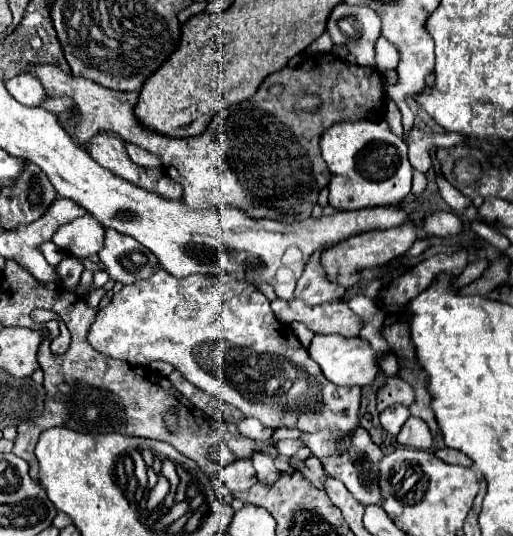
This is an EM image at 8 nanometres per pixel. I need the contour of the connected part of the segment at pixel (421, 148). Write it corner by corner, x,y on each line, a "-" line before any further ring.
412,126
408,130
408,160
414,170
426,172
432,166
432,148
442,148
442,146
456,146
462,144
460,134
426,134
424,130

